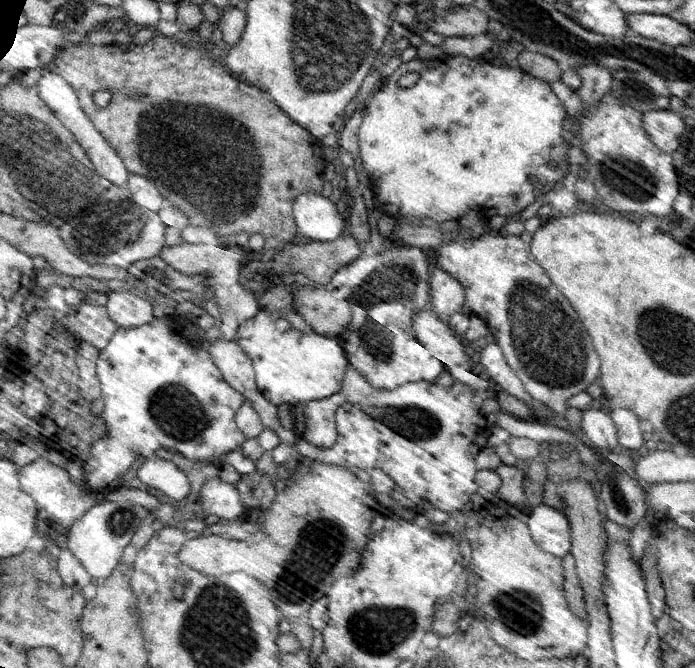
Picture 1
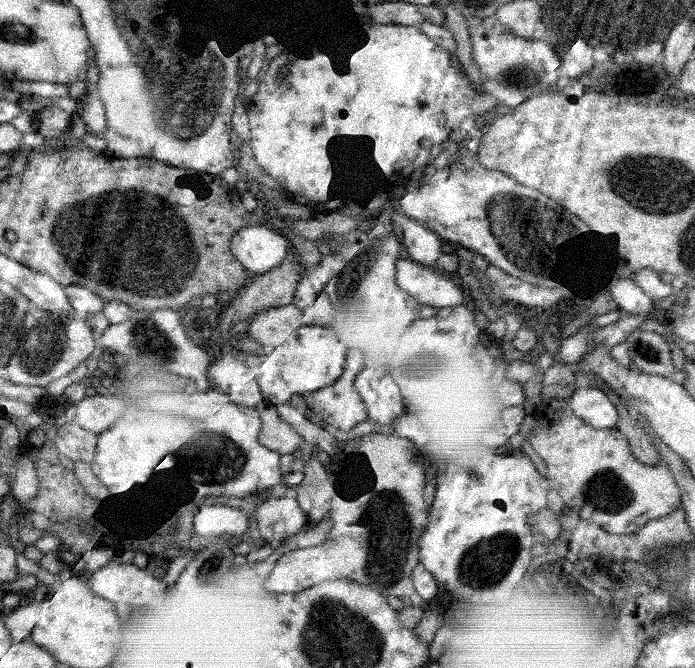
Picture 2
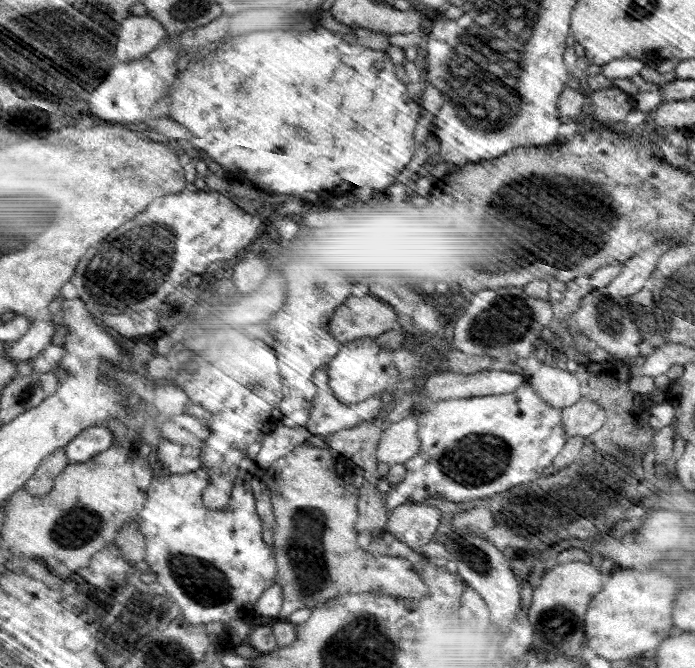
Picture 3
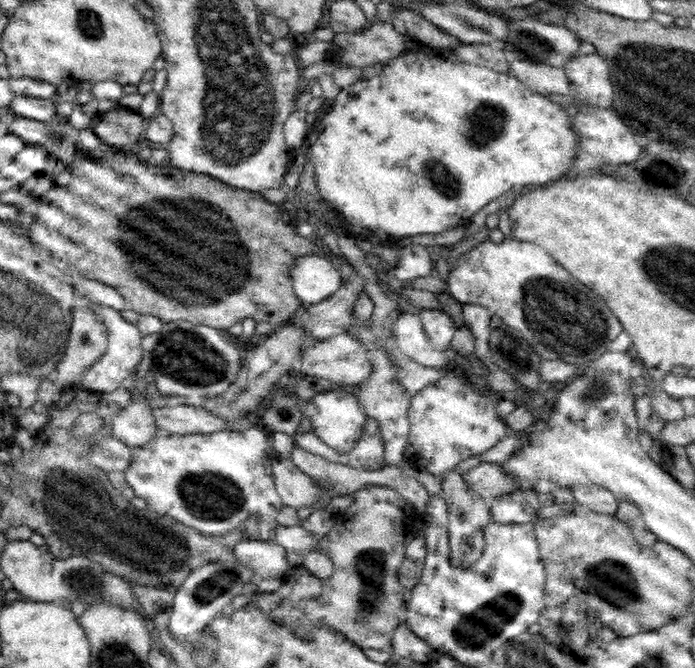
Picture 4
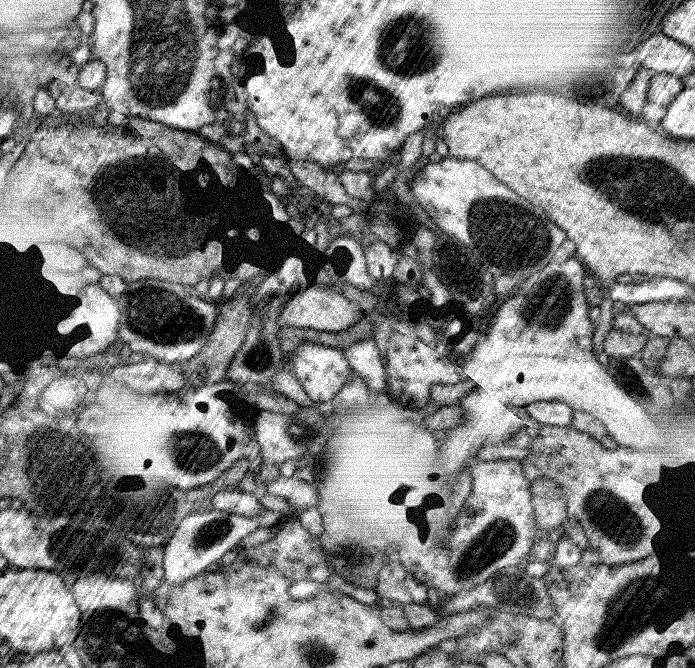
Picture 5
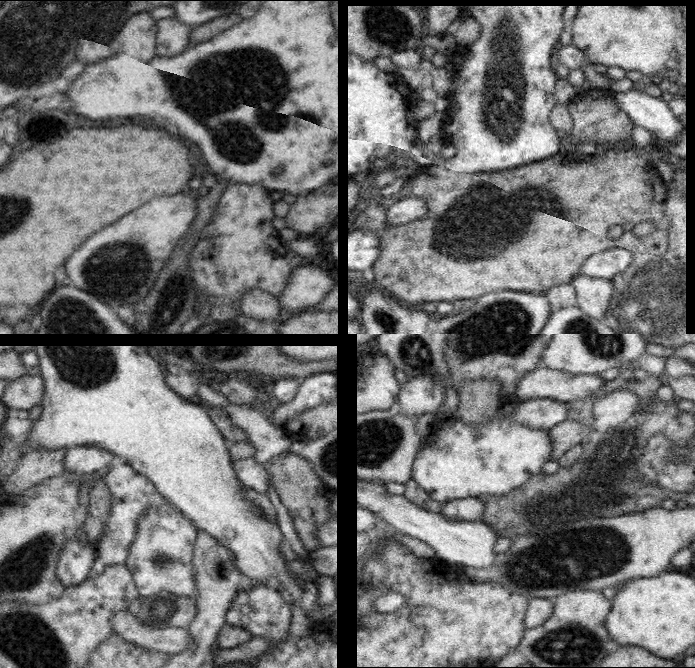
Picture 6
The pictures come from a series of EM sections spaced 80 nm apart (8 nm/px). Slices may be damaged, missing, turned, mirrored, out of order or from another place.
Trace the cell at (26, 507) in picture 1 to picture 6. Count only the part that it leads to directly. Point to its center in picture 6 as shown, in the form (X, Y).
(663, 614)

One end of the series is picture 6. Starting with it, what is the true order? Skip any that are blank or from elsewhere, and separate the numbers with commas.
6, 5, 4, 3, 2, 1

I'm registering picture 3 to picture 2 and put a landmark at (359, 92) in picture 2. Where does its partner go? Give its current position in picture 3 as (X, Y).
(303, 97)

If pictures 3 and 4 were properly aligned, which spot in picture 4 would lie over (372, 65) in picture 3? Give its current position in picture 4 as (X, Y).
(359, 97)

